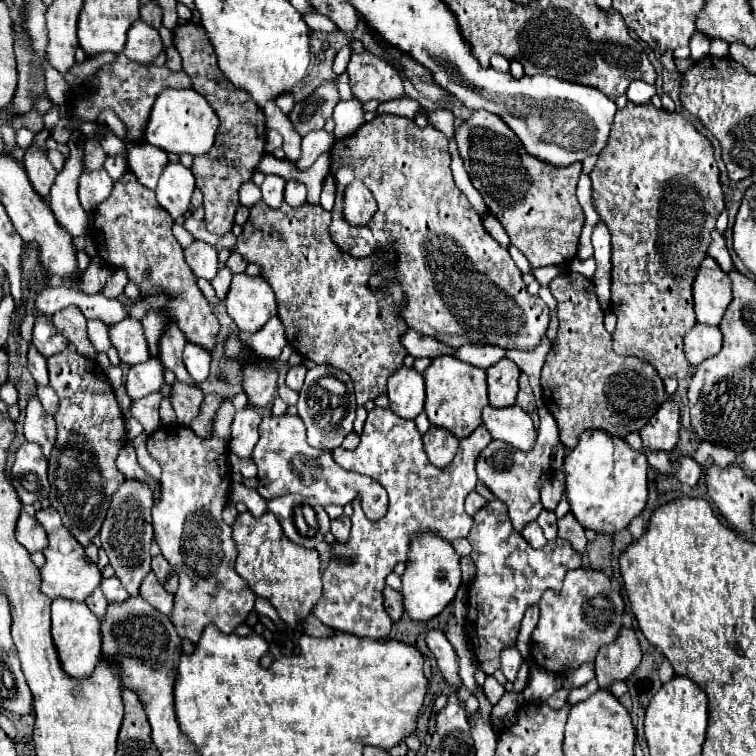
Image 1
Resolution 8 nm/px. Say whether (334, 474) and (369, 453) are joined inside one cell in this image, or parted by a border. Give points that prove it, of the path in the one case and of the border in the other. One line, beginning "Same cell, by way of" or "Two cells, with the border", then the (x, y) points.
Two cells, with the border (332, 452), (334, 459), (340, 467), (372, 477), (388, 492), (388, 510), (382, 519), (370, 521), (362, 511)

